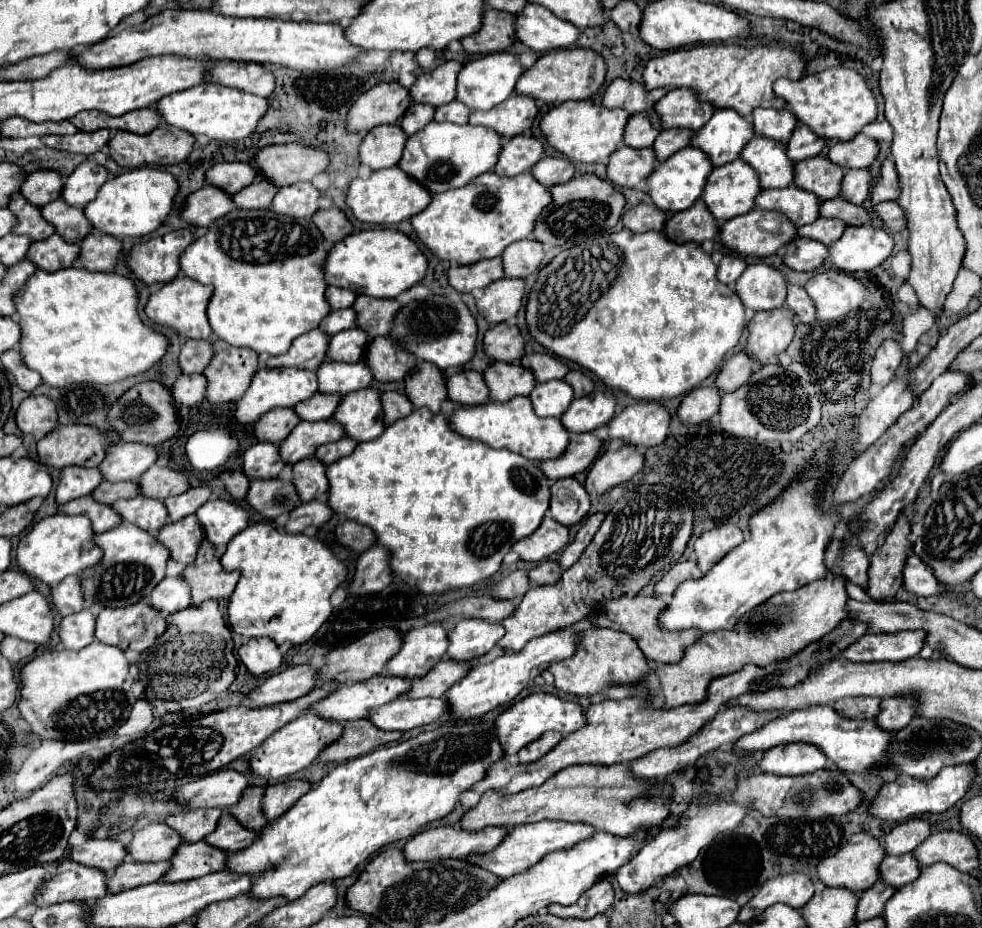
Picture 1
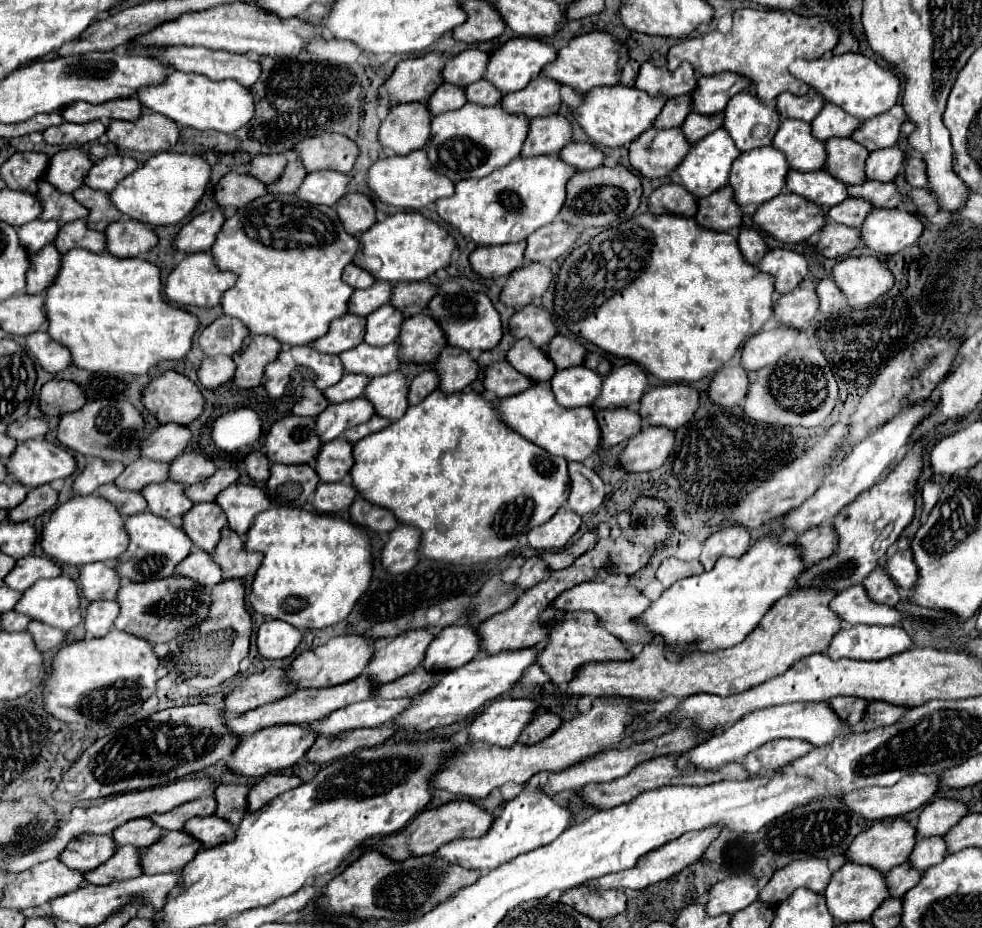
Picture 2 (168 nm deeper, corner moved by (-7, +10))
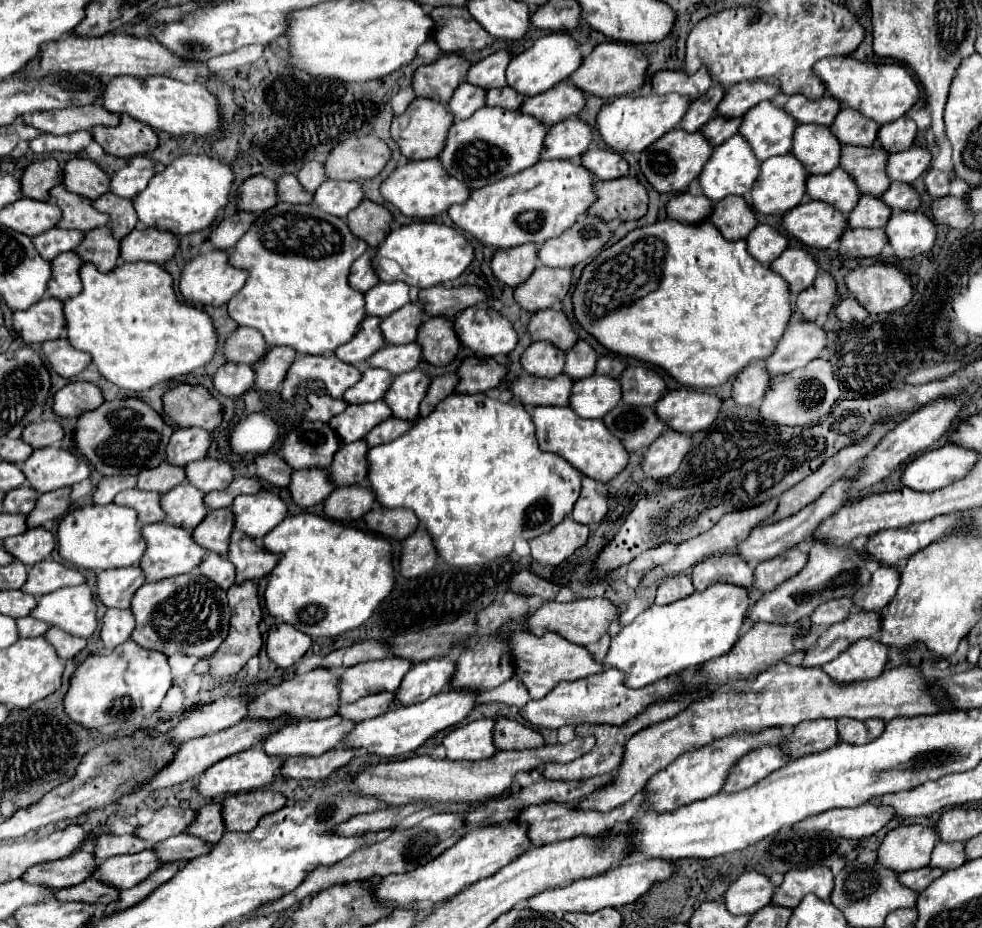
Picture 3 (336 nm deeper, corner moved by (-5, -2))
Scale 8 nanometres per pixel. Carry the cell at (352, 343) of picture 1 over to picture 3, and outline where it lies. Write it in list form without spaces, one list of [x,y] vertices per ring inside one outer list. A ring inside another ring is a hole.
[[[409,302],[403,308],[395,310],[391,316],[383,318],[379,328],[389,346],[409,344],[417,338],[417,328],[423,322],[423,308],[419,302]]]

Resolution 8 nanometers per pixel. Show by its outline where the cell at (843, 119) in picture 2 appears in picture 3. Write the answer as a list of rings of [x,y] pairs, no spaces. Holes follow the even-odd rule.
[[[843,108],[835,116],[829,130],[841,144],[873,146],[879,124],[875,124],[873,120],[863,120],[863,116],[859,116],[859,112],[851,112],[849,108]]]

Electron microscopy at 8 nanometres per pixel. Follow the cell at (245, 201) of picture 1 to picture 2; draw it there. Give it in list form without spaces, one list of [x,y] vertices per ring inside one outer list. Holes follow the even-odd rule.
[[[291,158],[283,176],[277,180],[277,184],[269,184],[267,190],[273,194],[295,194],[297,188],[301,186],[301,180],[305,180],[307,172],[305,166],[301,164],[299,158]]]

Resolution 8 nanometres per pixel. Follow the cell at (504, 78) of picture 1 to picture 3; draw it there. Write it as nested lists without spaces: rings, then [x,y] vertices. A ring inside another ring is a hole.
[[[565,32],[545,34],[545,36],[537,38],[531,48],[527,48],[525,52],[511,58],[511,62],[507,66],[507,86],[515,88],[521,96],[535,96],[539,92],[545,92],[547,88],[567,80],[581,66],[581,60],[583,60],[583,56],[577,50],[577,42],[569,34],[565,34]]]

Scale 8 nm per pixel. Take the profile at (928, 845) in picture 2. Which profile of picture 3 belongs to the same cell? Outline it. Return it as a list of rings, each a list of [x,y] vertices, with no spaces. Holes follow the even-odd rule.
[[[937,842],[935,848],[933,848],[933,852],[931,852],[929,868],[953,870],[953,868],[959,868],[963,862],[965,862],[965,856],[963,856],[963,842],[959,842],[959,844]]]

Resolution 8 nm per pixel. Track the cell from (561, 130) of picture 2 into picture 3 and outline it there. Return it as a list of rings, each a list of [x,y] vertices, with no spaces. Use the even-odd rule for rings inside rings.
[[[567,118],[549,128],[541,158],[577,160],[587,150],[591,138],[591,128],[585,122],[581,122],[579,118]]]

